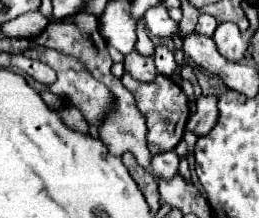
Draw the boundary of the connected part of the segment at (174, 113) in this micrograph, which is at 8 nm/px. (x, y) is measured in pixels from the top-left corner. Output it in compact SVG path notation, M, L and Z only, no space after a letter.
M123 74L121 82L135 96L137 108L147 110L145 112L147 146L177 146L183 136L183 130L187 126L187 120L189 120L189 106L187 106L187 96L183 94L183 90L163 74L159 74L159 78L155 78L155 82L151 82L151 84L135 82L129 74Z

